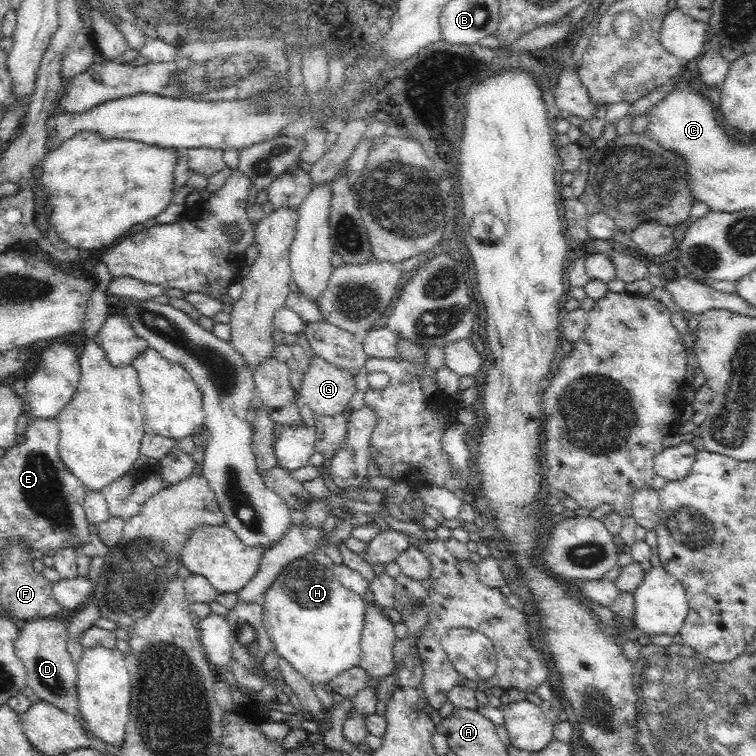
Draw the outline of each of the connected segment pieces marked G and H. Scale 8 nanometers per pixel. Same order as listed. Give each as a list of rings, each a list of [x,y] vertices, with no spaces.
[[[314,356],[304,371],[300,391],[303,402],[324,416],[336,416],[348,409],[350,397],[357,391],[354,375]]]
[[[316,559],[291,560],[279,576],[276,576],[262,602],[262,621],[270,635],[273,652],[286,659],[308,682],[327,686],[333,678],[362,662],[360,640],[365,621],[365,600],[356,592],[345,588],[326,565],[319,564]]]

